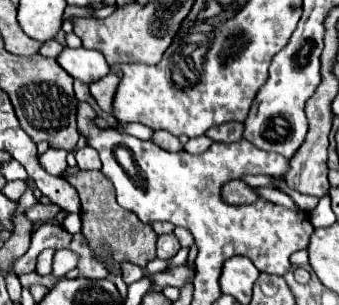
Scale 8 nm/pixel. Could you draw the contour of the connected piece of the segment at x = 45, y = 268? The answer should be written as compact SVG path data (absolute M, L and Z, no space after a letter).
M45 249L40 257L38 257L38 265L36 265L36 273L38 275L50 275L52 273L52 257L55 250Z

